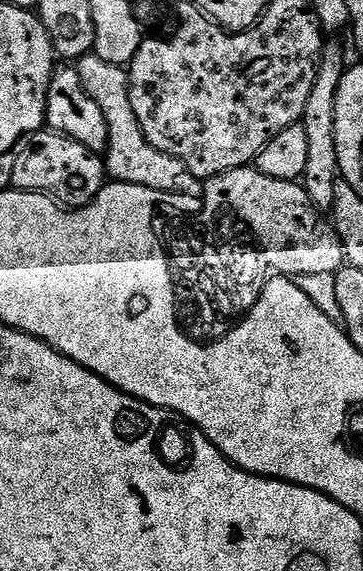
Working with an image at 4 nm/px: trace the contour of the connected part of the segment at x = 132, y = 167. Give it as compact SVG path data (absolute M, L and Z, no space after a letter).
M96 54L82 56L77 60L76 66L80 73L80 81L100 105L100 113L104 113L104 121L108 127L108 141L104 152L104 171L115 183L140 185L144 189L174 193L179 190L178 182L182 175L187 174L186 166L180 159L168 153L160 153L160 149L153 147L144 137L140 129L140 121L136 121L136 113L132 113L130 100L130 77L126 67L117 67L104 61Z

